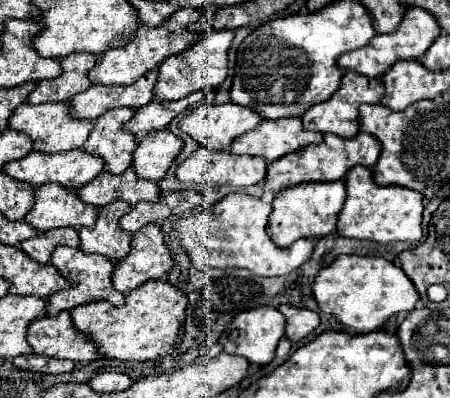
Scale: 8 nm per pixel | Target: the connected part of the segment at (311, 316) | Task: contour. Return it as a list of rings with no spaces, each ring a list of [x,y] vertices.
[[[280,305],[278,311],[286,317],[286,337],[292,343],[298,343],[320,325],[320,315],[316,311],[298,309],[292,305]]]

